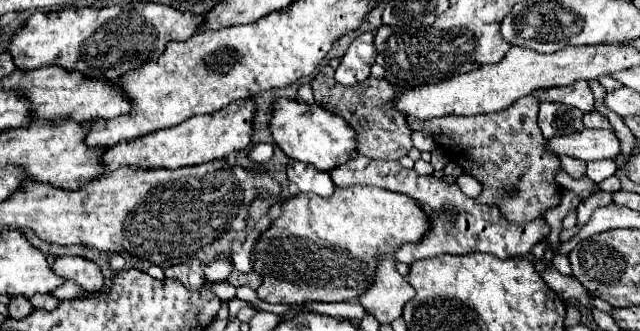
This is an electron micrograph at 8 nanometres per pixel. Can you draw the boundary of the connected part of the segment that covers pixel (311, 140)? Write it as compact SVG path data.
M276 99L272 105L272 117L270 117L270 131L272 141L292 159L312 163L316 169L334 169L336 165L342 165L348 159L348 153L356 149L354 129L334 113L326 113L326 109L320 109L318 105L310 105L304 101L294 99Z

